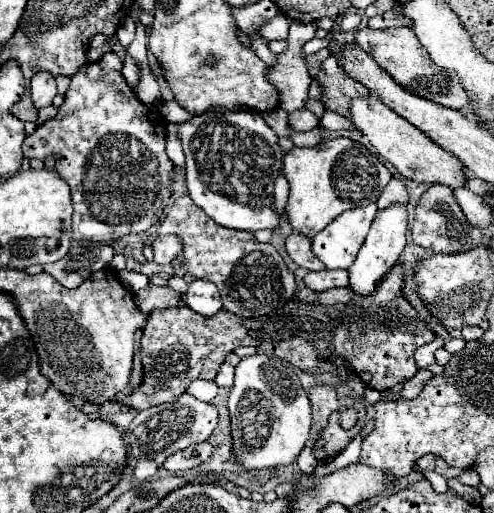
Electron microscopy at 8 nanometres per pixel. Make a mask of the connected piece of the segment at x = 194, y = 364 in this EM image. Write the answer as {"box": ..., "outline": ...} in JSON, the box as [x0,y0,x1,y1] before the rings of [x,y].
{"box":[123,263,435,411],"outline":[[[397,263],[387,275],[385,281],[381,281],[381,285],[377,285],[377,289],[369,295],[369,297],[361,297],[359,293],[353,293],[349,287],[345,289],[327,289],[325,293],[315,293],[307,287],[299,289],[297,295],[293,299],[287,301],[285,309],[275,313],[275,315],[265,315],[265,317],[237,317],[235,313],[229,313],[227,309],[221,309],[217,315],[213,317],[201,317],[199,313],[193,313],[193,309],[189,309],[189,305],[181,305],[181,307],[167,307],[167,309],[155,309],[153,313],[149,313],[149,321],[143,327],[143,337],[141,337],[141,359],[143,359],[143,383],[123,399],[123,403],[127,407],[133,407],[137,411],[143,411],[147,407],[155,407],[167,401],[175,401],[177,397],[181,397],[187,387],[191,385],[191,381],[195,379],[215,379],[221,363],[225,361],[225,357],[239,345],[253,345],[257,347],[261,353],[269,353],[269,355],[277,355],[279,359],[289,361],[291,365],[299,367],[301,371],[307,373],[321,373],[321,361],[329,361],[329,357],[321,355],[313,343],[317,339],[325,339],[331,347],[331,351],[335,355],[339,355],[345,363],[349,363],[349,367],[353,369],[353,373],[371,389],[377,391],[387,391],[391,387],[395,387],[397,383],[413,377],[419,367],[415,363],[415,349],[431,343],[435,339],[435,333],[431,331],[431,327],[419,317],[419,313],[415,311],[415,307],[405,299],[403,295],[403,265]]]}

